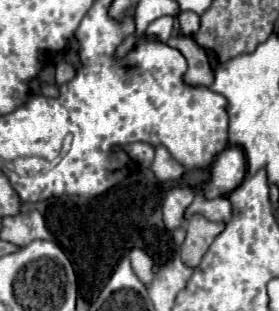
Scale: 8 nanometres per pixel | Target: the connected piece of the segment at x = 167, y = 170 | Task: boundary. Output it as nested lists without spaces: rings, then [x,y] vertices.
[[[156,147],[156,157],[150,165],[152,173],[160,181],[178,181],[184,175],[184,167],[168,153],[166,147]]]

